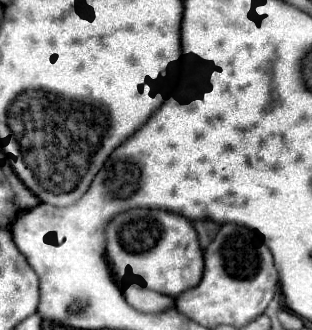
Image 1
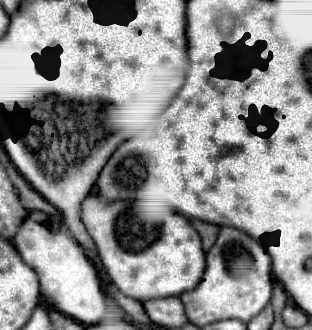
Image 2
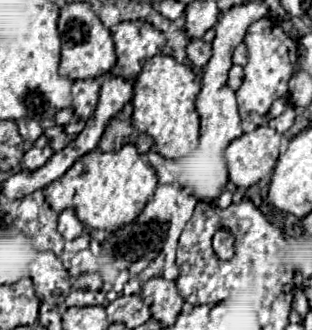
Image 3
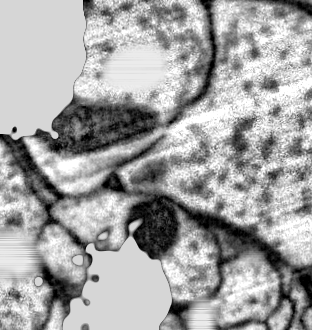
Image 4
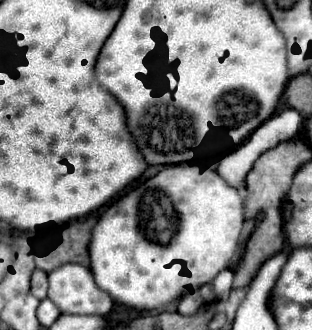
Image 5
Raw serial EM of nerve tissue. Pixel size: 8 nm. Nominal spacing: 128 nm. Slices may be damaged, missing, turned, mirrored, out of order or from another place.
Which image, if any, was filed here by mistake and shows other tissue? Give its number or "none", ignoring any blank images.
3

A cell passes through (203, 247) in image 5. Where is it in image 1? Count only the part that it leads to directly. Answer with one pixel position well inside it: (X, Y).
(154, 250)

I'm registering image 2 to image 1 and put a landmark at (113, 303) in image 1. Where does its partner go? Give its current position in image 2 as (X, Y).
(113, 303)

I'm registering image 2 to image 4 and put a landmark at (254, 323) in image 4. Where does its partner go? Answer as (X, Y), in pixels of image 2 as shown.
(239, 318)

